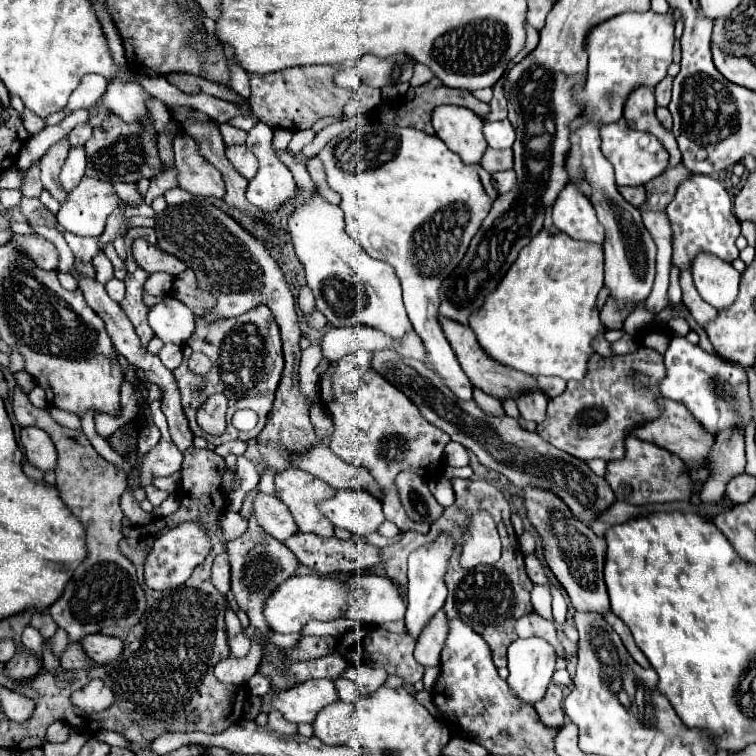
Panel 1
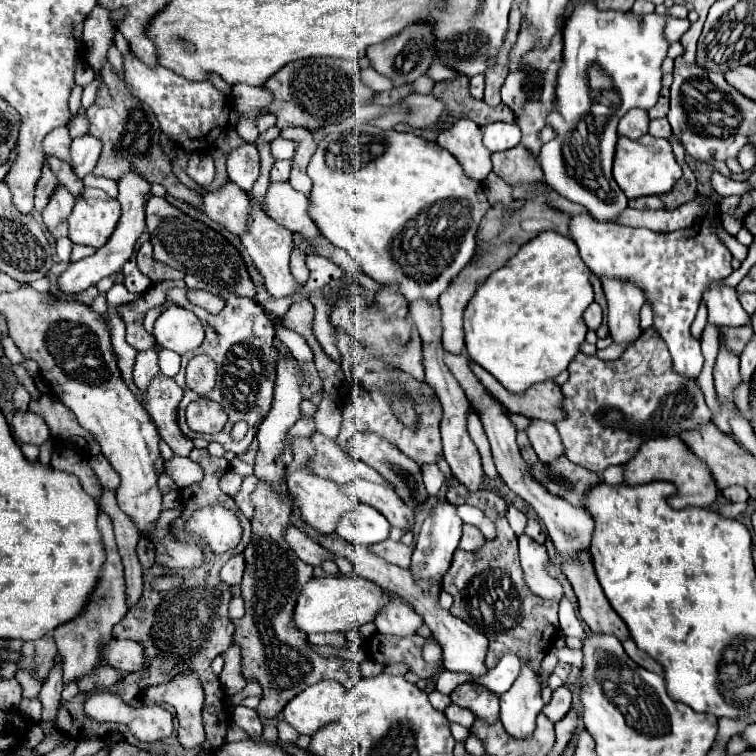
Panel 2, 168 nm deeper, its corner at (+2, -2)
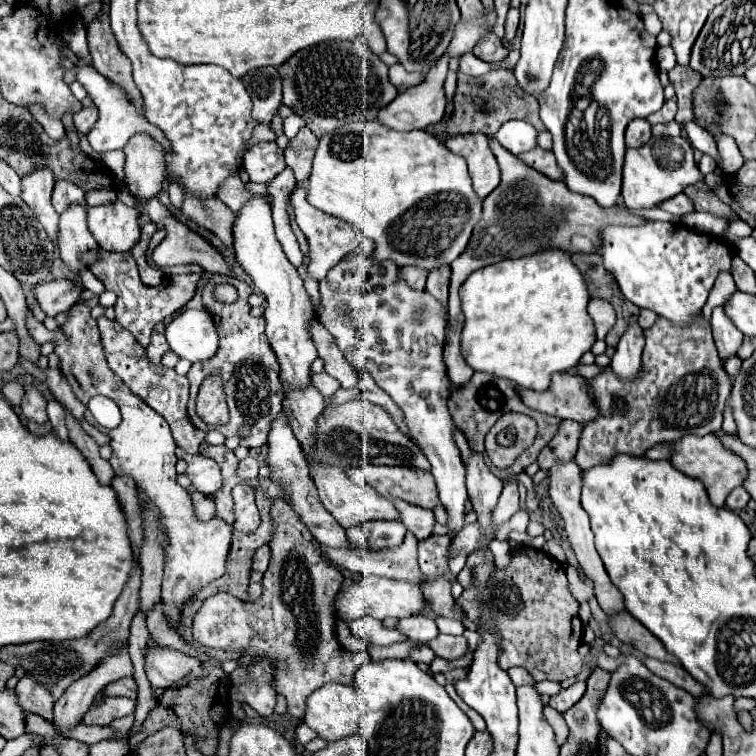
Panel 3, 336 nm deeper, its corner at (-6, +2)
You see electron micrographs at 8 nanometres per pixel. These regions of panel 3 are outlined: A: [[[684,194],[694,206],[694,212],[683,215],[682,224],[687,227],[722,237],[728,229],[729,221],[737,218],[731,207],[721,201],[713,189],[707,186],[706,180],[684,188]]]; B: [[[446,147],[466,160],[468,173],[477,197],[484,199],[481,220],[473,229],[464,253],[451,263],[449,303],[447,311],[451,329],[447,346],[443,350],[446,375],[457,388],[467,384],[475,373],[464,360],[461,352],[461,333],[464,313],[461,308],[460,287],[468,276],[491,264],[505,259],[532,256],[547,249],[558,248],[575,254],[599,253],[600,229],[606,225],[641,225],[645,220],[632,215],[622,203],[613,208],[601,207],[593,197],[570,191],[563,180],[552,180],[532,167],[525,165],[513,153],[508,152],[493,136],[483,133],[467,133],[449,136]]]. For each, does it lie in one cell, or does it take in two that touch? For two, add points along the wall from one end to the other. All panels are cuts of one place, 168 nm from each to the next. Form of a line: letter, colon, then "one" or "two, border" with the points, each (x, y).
A: two, border (694, 210), (714, 212), (729, 220)
B: two, border (489, 136), (491, 151), (499, 166), (500, 179), (499, 183), (483, 198)

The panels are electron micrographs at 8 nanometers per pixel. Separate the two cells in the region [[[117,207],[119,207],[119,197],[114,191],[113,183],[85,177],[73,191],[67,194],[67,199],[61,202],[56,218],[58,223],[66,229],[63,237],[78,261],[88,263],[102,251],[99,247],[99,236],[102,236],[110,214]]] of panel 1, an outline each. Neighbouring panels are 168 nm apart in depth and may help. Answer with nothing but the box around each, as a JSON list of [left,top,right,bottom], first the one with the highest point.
[[56,177,119,237],[63,231,102,263]]

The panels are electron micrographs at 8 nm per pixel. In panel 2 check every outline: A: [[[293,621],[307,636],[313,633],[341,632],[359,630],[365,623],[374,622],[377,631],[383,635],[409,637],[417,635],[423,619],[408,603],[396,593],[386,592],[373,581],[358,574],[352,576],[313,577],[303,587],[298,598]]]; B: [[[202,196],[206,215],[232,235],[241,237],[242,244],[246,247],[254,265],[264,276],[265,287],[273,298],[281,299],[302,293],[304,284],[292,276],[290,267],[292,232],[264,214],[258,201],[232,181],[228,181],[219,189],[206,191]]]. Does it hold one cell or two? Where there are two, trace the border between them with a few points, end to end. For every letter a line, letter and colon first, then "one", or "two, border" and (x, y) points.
A: two, border (389, 592), (387, 607), (374, 621)
B: two, border (252, 197), (250, 199), (252, 207), (249, 214), (249, 227), (240, 236)

